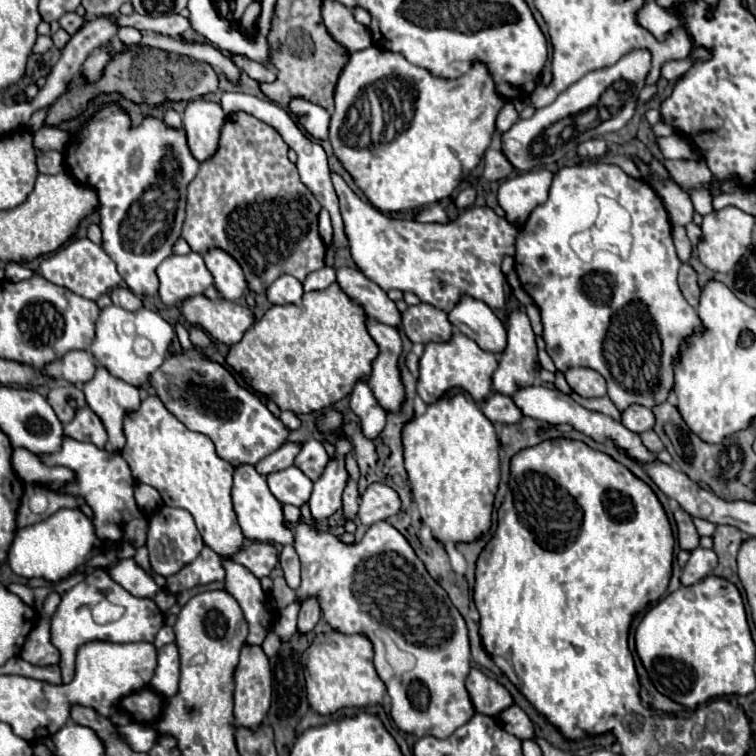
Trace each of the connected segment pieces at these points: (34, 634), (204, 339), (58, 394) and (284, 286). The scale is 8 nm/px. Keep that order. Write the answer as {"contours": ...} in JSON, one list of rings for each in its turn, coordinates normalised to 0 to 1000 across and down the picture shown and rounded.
{"contours":[[[[52,817],[38,836],[38,844],[33,847],[33,854],[28,860],[28,870],[46,878],[46,881],[62,881],[62,878],[78,878],[78,860],[67,852],[65,839],[65,820]]],[[[253,431],[250,444],[253,444],[253,452],[255,452],[261,460],[266,460],[266,463],[279,458],[279,447],[276,447],[276,442],[274,442],[274,439],[269,439],[269,437],[266,437],[266,434],[261,434],[261,431]]],[[[97,508],[67,513],[62,529],[65,529],[67,540],[73,542],[75,553],[78,553],[83,561],[94,558],[97,550],[99,550],[99,545],[112,537],[112,524],[110,524],[110,519],[107,519],[102,511],[97,511]]],[[[374,362],[353,381],[353,397],[358,402],[396,402],[401,392],[401,378],[393,368]]]]}

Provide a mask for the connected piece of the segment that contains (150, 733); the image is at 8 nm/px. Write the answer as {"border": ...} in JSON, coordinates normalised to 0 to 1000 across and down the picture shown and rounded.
{"border":[[[173,955],[171,960],[155,960],[155,968],[181,995],[197,995],[208,976],[208,968],[200,960],[189,960],[181,955]]]}

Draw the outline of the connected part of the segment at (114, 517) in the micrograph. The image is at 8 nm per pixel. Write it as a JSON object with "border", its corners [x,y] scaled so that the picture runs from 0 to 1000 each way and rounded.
{"border":[[[83,579],[83,593],[73,601],[54,601],[54,608],[62,616],[91,616],[102,624],[102,635],[91,643],[86,643],[81,651],[110,656],[115,667],[123,675],[123,693],[128,701],[128,709],[134,714],[149,714],[155,720],[165,714],[176,714],[179,722],[192,720],[194,709],[194,685],[181,672],[181,664],[176,659],[176,630],[168,616],[168,611],[160,606],[160,601],[147,601],[142,595],[134,595],[115,585],[102,585],[97,579]]]}

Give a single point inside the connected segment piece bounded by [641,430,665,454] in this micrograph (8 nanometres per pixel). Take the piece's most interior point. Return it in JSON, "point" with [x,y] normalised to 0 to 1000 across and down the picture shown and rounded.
{"point":[861,582]}

